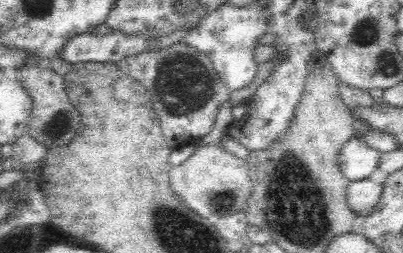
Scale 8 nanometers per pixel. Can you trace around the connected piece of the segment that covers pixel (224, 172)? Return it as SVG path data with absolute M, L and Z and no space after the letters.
M219 143L204 145L195 148L193 155L171 169L169 175L171 189L177 197L197 215L209 219L213 215L227 217L236 212L244 212L252 194L252 180L246 160L231 154Z

